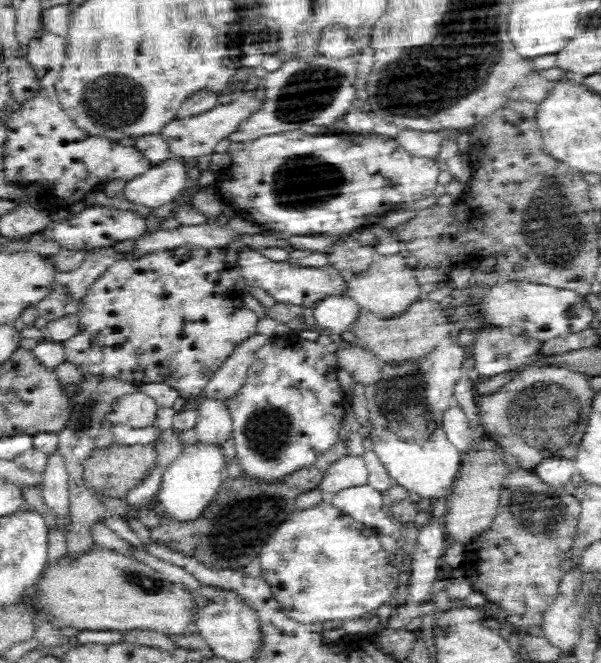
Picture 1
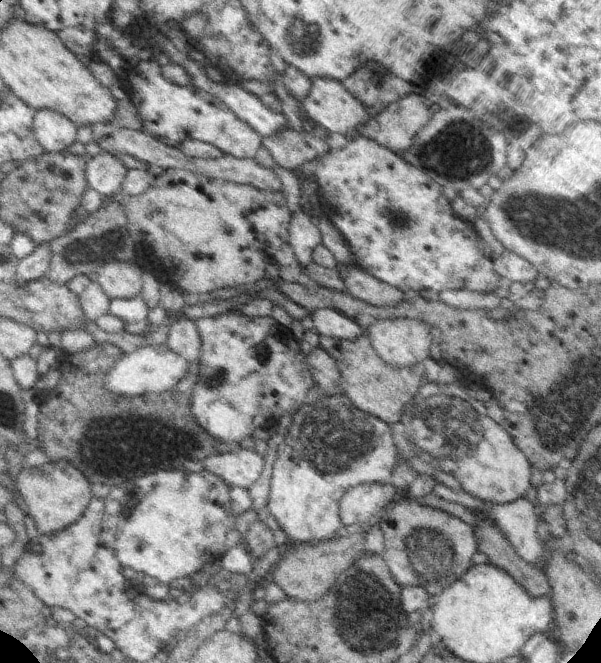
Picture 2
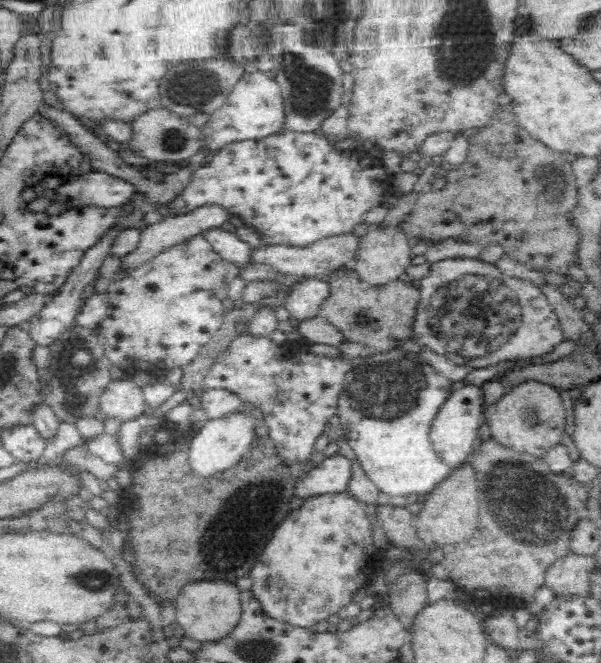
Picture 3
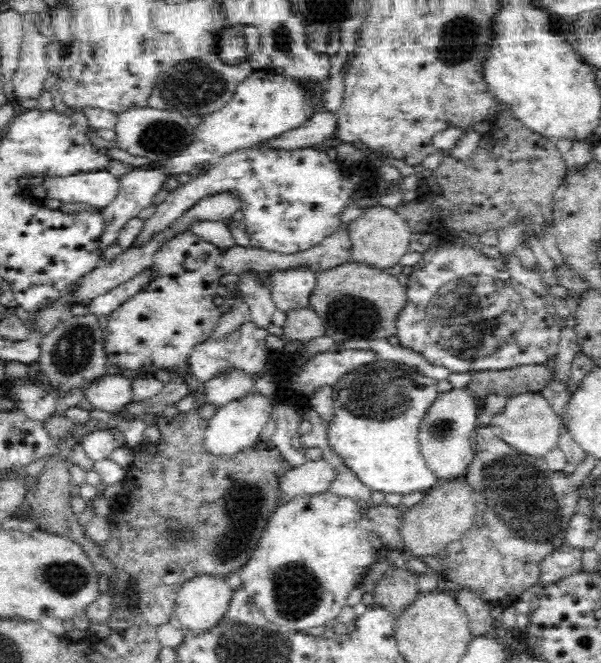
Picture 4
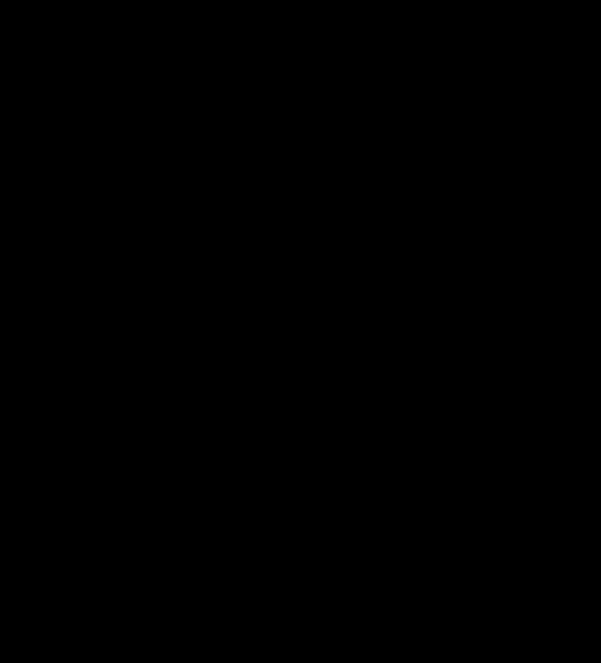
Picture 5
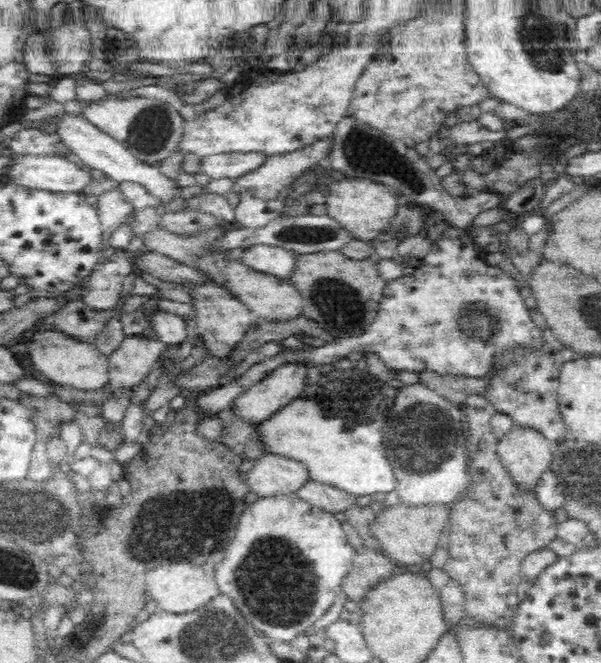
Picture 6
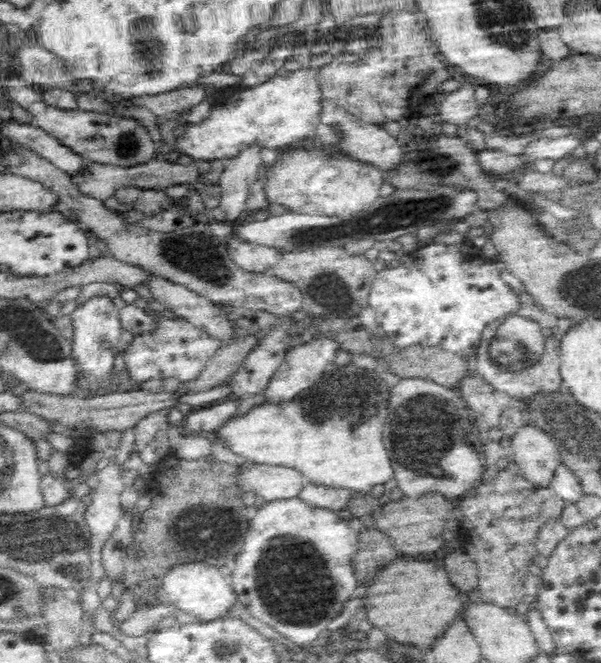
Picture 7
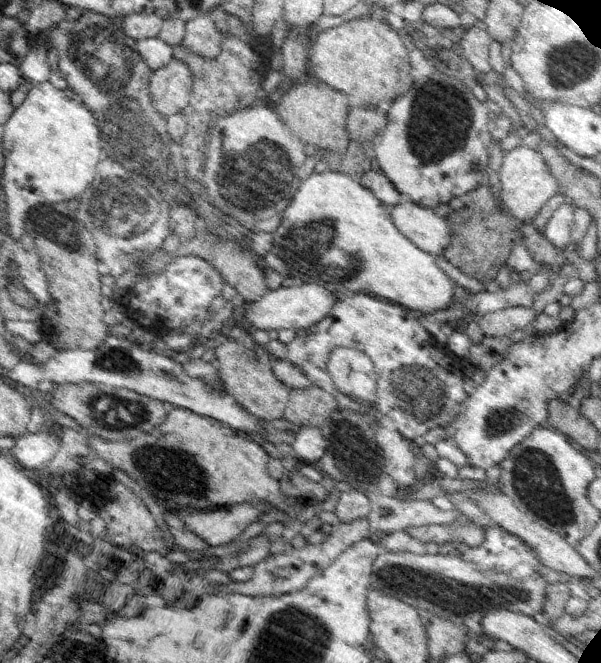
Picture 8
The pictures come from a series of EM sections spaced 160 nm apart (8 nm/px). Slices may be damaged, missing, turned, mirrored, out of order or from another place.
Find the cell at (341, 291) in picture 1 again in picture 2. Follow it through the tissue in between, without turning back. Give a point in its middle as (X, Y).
(304, 237)

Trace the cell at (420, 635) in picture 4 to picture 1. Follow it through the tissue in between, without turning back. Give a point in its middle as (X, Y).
(474, 656)

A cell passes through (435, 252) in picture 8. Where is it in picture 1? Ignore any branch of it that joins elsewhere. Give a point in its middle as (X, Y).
(350, 472)

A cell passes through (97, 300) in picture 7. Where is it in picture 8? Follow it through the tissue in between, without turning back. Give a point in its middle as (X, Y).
(508, 405)

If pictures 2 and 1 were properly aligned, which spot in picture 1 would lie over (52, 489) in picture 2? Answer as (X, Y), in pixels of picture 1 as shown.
(209, 611)

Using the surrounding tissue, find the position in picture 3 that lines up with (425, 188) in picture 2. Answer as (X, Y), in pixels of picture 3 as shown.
(305, 142)

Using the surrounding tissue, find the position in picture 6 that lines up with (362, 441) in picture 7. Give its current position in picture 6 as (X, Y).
(353, 446)

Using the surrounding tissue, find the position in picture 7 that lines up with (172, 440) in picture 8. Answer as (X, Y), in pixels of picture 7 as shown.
(353, 172)

